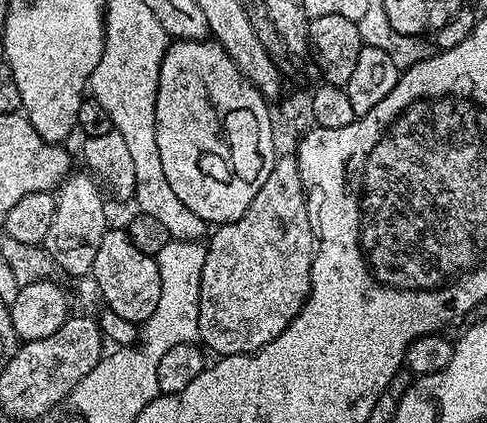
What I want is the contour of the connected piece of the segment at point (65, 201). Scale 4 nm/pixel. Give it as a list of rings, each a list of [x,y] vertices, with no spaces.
[[[70,173],[56,191],[55,216],[51,220],[51,228],[47,228],[43,243],[54,267],[58,271],[66,270],[69,274],[88,275],[92,271],[95,255],[99,253],[99,244],[107,229],[105,202],[101,199],[101,190],[92,182],[94,179],[88,173],[85,174]]]

